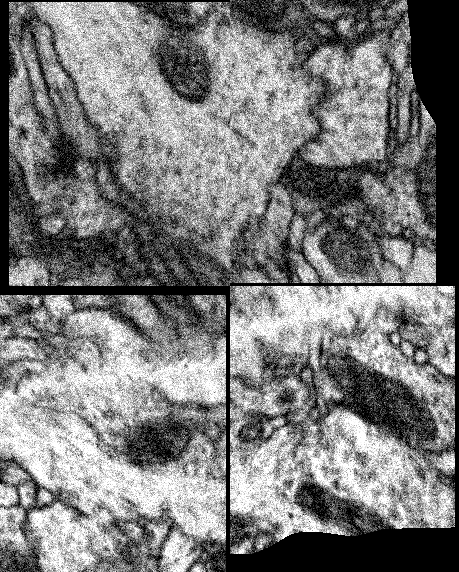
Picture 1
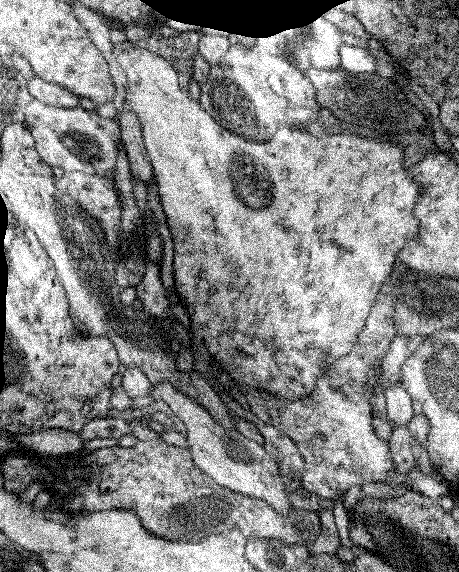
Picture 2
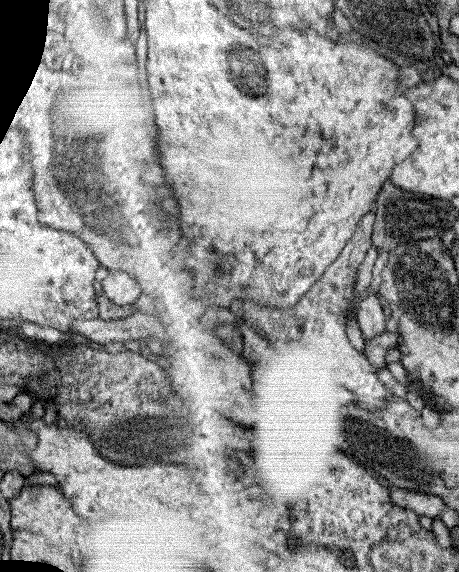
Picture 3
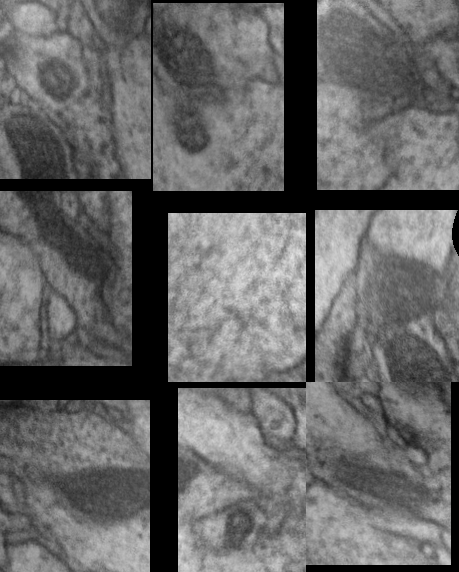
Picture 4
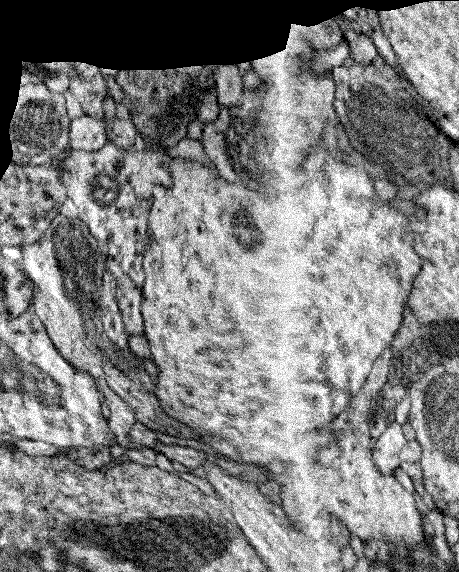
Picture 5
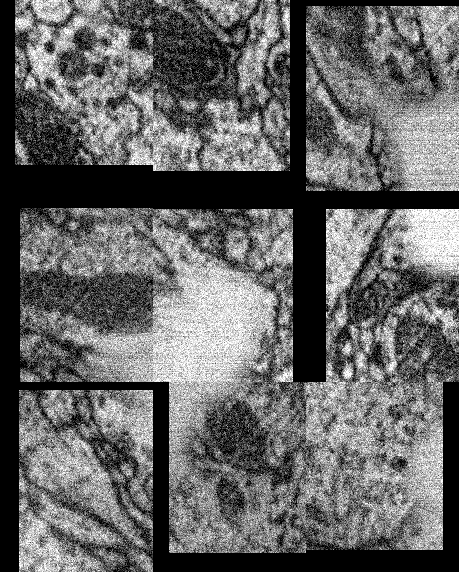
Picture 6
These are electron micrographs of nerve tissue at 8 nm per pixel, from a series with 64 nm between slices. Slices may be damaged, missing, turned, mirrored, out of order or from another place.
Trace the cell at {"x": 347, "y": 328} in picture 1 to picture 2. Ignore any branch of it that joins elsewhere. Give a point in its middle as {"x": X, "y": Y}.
{"x": 434, "y": 486}

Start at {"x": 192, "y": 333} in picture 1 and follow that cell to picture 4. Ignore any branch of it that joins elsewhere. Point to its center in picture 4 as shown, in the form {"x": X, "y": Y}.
{"x": 238, "y": 398}

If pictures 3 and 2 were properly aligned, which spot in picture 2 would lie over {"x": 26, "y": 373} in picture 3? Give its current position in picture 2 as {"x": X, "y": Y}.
{"x": 34, "y": 484}

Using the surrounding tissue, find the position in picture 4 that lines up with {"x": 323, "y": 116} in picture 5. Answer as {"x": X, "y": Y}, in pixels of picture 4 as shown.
{"x": 261, "y": 53}

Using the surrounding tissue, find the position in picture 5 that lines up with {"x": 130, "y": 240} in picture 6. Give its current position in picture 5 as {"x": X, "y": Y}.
{"x": 166, "y": 485}

